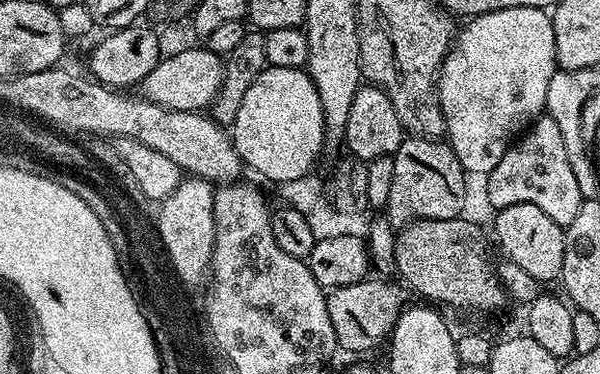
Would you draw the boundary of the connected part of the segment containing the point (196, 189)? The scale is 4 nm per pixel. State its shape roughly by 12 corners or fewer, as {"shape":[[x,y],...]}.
{"shape":[[181,179],[154,227],[176,280],[210,280],[213,185]]}

